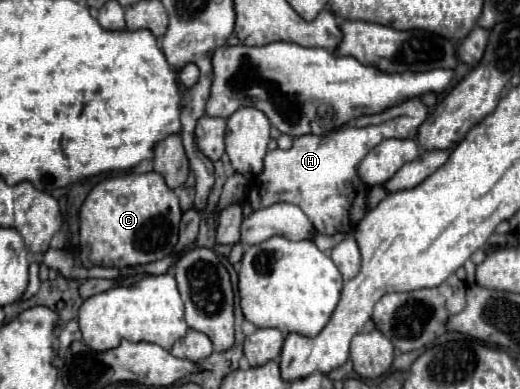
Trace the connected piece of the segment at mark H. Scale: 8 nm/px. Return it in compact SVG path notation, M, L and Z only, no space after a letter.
M420 99L406 101L406 105L396 105L394 109L386 109L386 113L362 115L358 119L352 119L350 125L330 131L326 133L326 137L324 135L298 137L288 151L282 149L268 151L264 159L264 171L256 175L248 185L248 201L252 201L250 203L252 209L256 211L270 207L272 203L286 201L298 205L306 213L306 217L314 223L316 231L322 235L334 235L336 231L352 233L352 229L366 213L368 187L360 181L356 173L362 157L366 157L366 153L384 139L390 137L414 139L418 121L422 121L418 117L412 117L416 113L426 113L426 107L422 105Z

